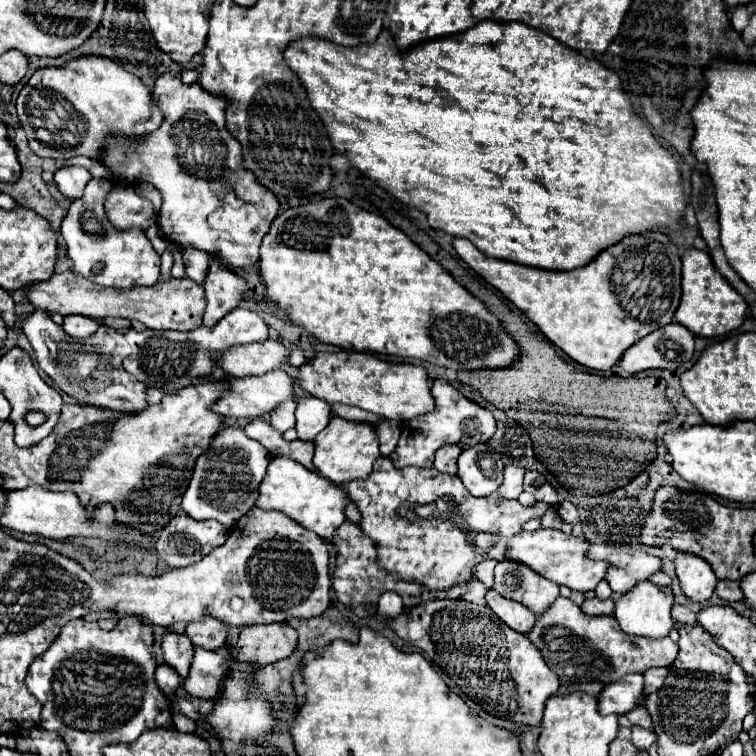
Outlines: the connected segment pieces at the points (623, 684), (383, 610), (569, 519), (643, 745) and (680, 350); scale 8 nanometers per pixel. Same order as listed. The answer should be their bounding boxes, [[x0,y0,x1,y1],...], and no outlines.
[[598,675,644,715],[378,591,402,619],[556,501,580,525],[632,727,656,751],[620,323,694,373]]

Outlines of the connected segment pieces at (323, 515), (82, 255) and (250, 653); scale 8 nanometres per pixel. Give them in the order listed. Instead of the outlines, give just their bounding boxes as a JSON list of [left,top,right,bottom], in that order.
[[254,457,346,543],[62,179,160,289],[236,623,296,667]]

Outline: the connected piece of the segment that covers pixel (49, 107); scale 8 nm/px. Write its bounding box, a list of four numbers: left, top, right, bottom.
[16,57,162,159]

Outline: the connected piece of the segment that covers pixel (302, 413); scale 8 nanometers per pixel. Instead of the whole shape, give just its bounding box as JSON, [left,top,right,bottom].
[296,397,330,441]

